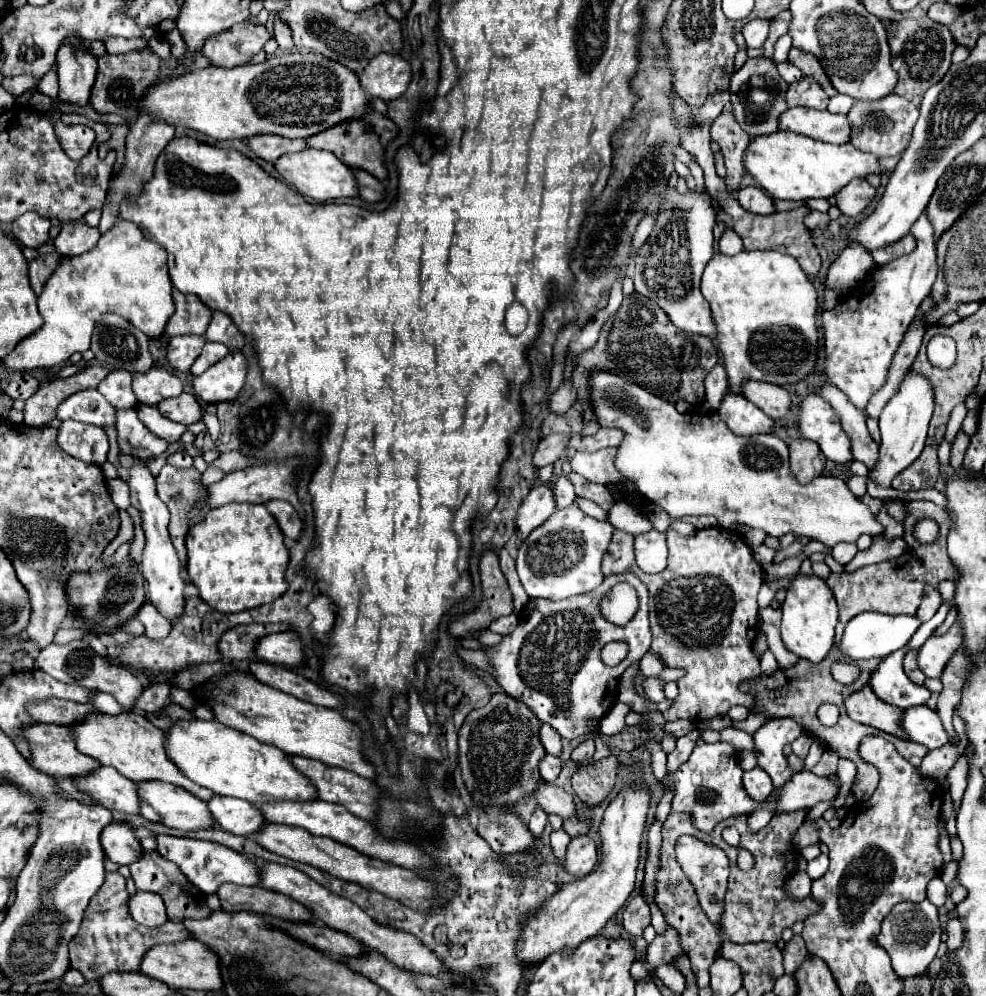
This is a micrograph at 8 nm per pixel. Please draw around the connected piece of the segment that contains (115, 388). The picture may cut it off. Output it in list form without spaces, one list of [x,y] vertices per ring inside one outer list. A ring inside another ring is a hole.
[[[111,371],[97,389],[115,409],[131,409],[137,405],[137,397],[131,391],[131,375],[125,371]]]

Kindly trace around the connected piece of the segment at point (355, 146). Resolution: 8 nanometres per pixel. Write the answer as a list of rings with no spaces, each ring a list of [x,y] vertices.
[[[369,111],[363,119],[353,119],[353,121],[345,121],[337,127],[331,127],[315,137],[307,139],[307,145],[313,149],[325,149],[335,153],[345,165],[355,167],[355,169],[363,169],[371,175],[375,175],[377,179],[387,179],[387,169],[383,165],[383,155],[385,155],[385,147],[389,145],[389,141],[393,141],[395,137],[399,137],[399,127],[383,117],[377,111]]]

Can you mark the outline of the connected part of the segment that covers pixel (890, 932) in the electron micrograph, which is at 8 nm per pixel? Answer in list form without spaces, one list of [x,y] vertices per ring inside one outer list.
[[[925,899],[921,903],[911,903],[903,901],[897,903],[891,913],[885,917],[881,933],[879,933],[879,943],[881,947],[887,949],[895,973],[905,979],[905,977],[917,977],[923,975],[929,967],[929,963],[935,959],[939,943],[941,943],[941,923],[939,923],[939,913],[937,907]]]

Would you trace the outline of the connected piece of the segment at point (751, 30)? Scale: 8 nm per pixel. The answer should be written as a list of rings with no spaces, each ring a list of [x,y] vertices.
[[[763,19],[749,21],[743,27],[743,37],[745,37],[747,47],[755,47],[755,49],[763,47],[763,43],[767,39],[767,33],[769,33],[769,21],[763,21]]]

